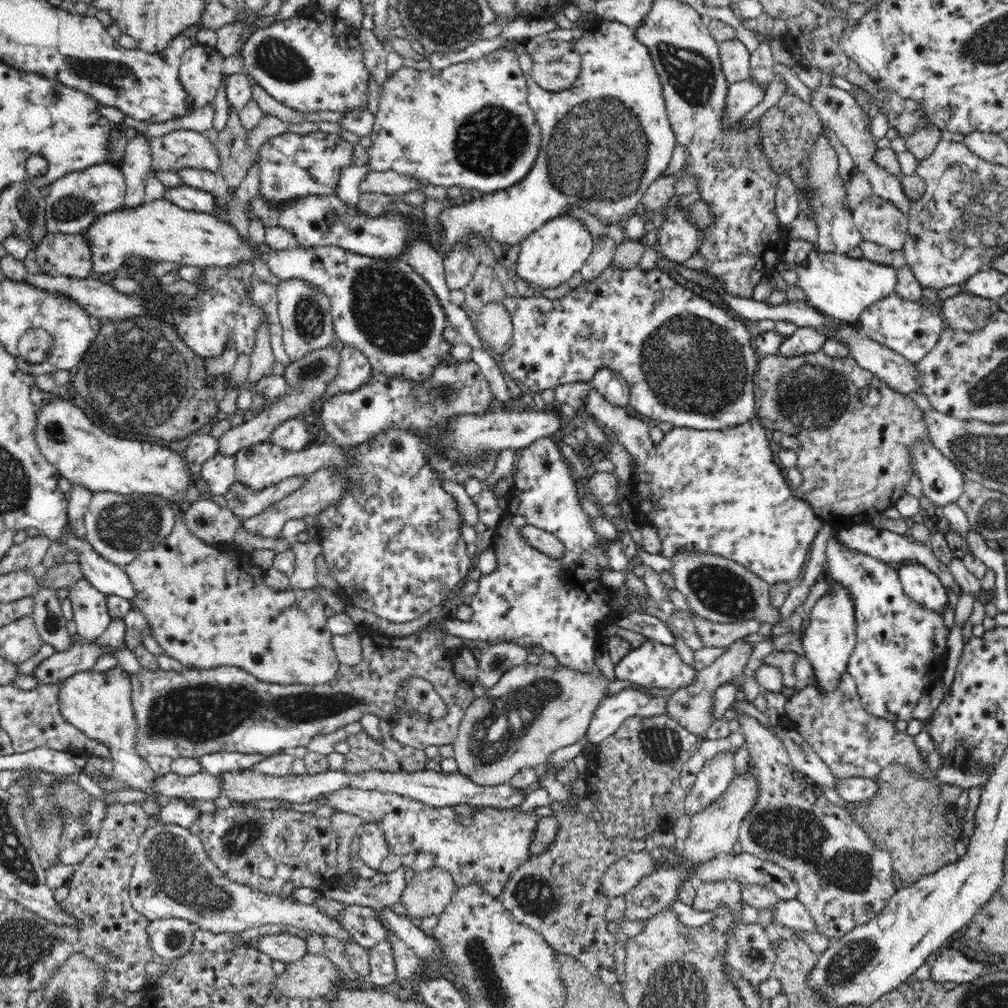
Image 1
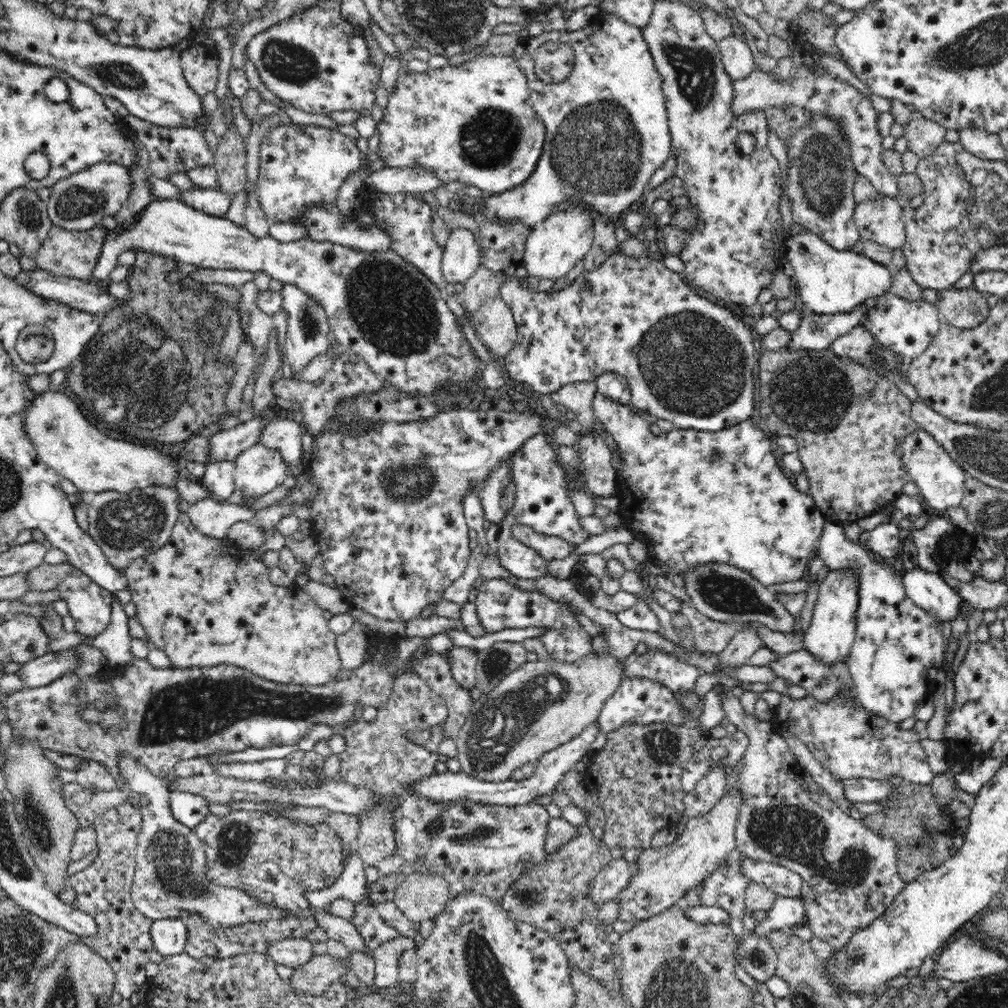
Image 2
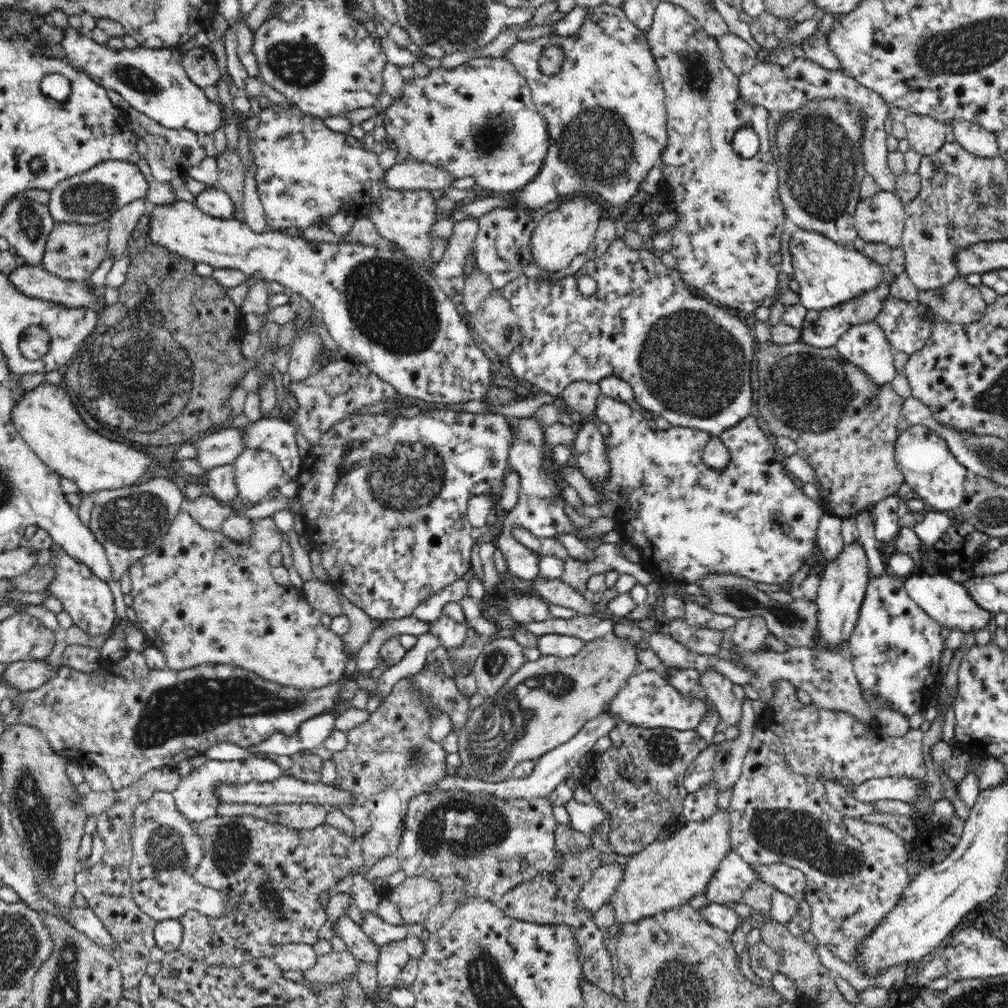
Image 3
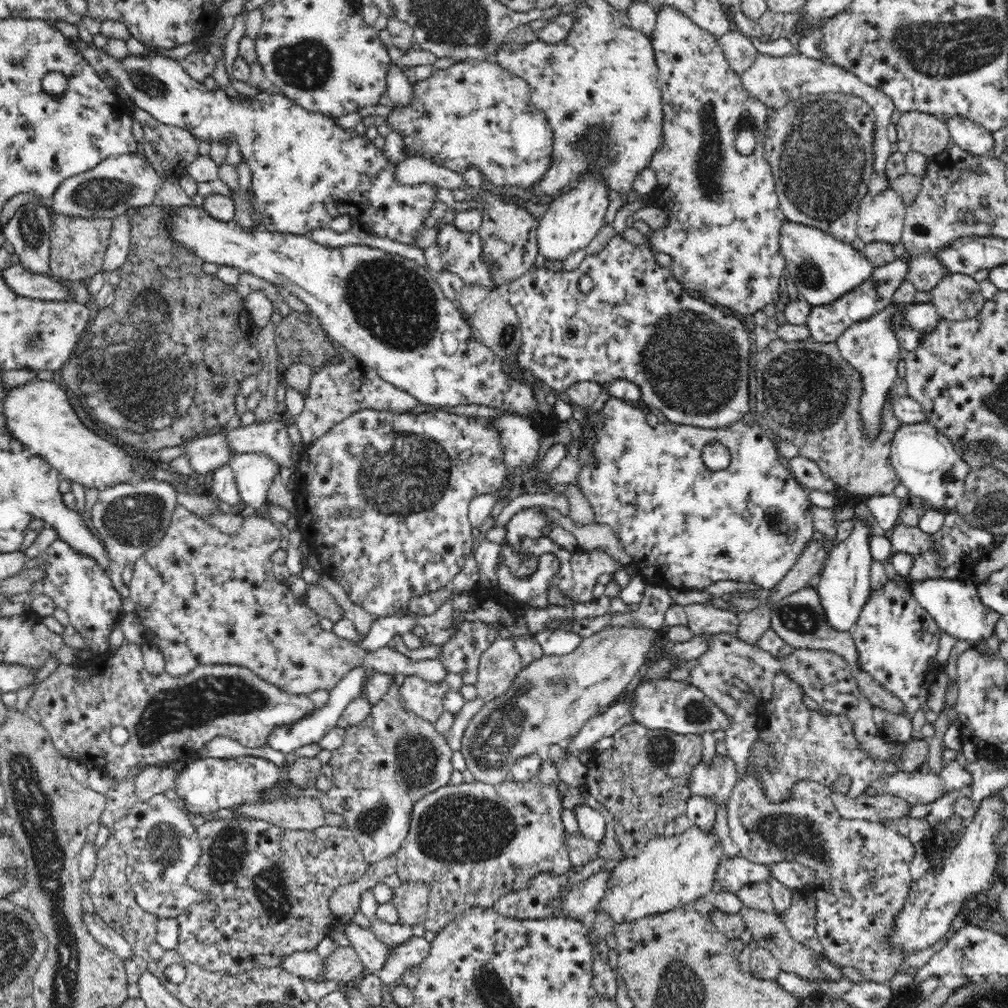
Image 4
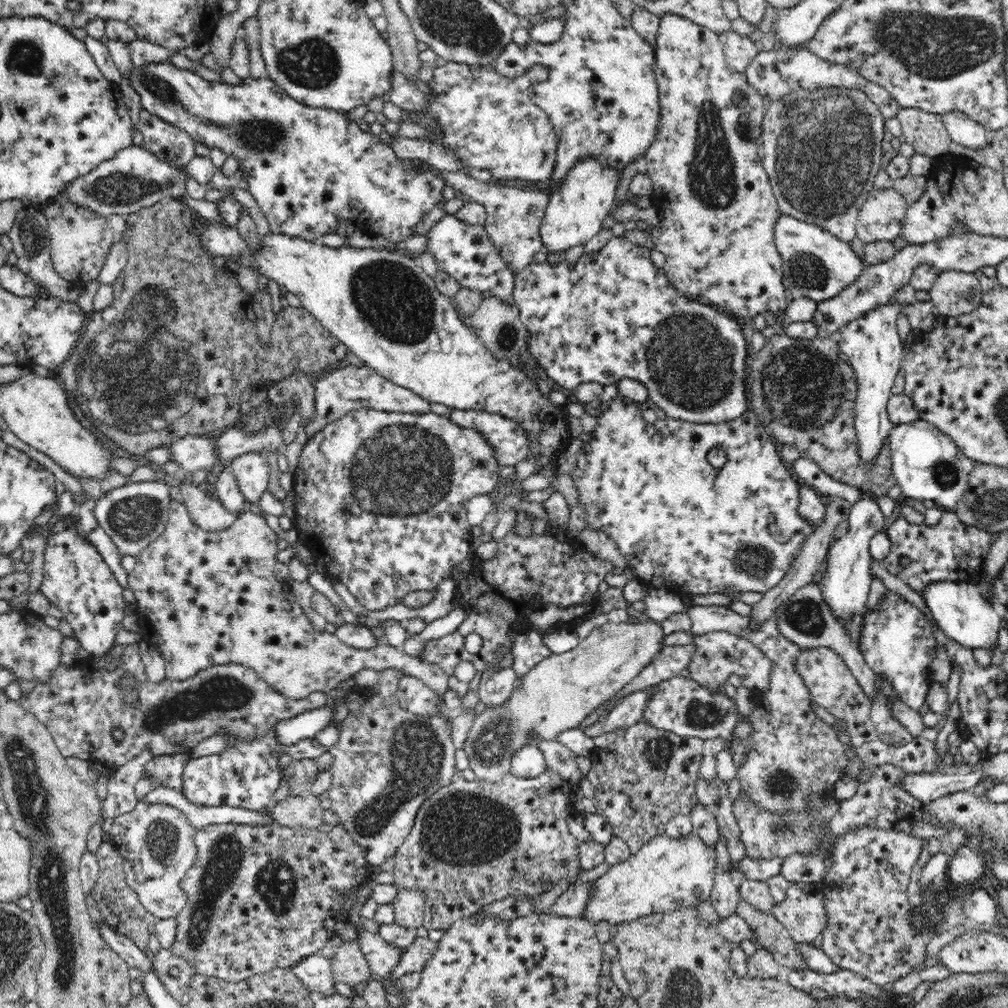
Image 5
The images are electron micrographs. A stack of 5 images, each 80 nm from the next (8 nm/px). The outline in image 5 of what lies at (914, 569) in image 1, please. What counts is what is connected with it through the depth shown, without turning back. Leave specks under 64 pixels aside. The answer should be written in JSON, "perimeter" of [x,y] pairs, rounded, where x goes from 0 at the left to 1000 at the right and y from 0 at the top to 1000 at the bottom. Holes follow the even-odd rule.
{"perimeter":[[[938,575],[921,577],[913,587],[913,592],[917,594],[917,600],[921,602],[925,614],[929,616],[931,623],[937,626],[938,632],[964,644],[979,643],[982,646],[984,641],[988,641],[994,615],[986,601],[975,592],[969,578]]]}

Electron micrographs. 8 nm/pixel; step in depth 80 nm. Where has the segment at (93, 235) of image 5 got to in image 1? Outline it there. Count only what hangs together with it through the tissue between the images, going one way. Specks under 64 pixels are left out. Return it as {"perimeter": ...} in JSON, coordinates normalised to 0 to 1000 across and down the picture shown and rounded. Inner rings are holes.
{"perimeter":[[[48,232],[34,250],[43,271],[69,276],[92,274],[90,247],[82,232]]]}

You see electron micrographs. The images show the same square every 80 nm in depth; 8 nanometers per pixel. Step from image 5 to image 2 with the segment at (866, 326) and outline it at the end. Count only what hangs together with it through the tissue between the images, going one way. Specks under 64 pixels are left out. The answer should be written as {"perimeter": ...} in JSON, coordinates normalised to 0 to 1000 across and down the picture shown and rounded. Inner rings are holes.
{"perimeter":[[[852,322],[843,331],[837,331],[837,333],[829,335],[829,338],[823,341],[822,346],[832,354],[845,355],[849,359],[864,364],[865,367],[874,371],[871,364],[867,364],[863,360],[863,347],[869,341],[866,332],[862,331],[861,327],[858,327],[855,322]]]}

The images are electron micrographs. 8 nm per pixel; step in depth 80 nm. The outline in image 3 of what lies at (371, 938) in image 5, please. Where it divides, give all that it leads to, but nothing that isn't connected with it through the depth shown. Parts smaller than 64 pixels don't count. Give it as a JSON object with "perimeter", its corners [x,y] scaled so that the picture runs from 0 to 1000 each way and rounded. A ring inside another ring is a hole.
{"perimeter":[[[337,909],[333,915],[329,915],[329,922],[331,929],[337,930],[343,936],[344,943],[355,953],[361,953],[373,959],[376,952],[376,938],[359,924],[356,917],[349,914],[347,910]]]}

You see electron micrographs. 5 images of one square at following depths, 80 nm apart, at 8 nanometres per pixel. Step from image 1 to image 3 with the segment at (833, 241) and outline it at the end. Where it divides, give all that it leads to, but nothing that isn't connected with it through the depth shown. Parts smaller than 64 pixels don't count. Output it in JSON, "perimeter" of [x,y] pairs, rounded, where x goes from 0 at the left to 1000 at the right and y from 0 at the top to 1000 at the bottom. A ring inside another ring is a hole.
{"perimeter":[[[808,100],[794,106],[789,113],[777,114],[789,116],[782,118],[777,126],[771,127],[771,144],[774,150],[772,160],[772,177],[774,199],[780,217],[796,228],[810,230],[821,235],[832,244],[844,245],[852,235],[848,226],[848,207],[854,199],[852,186],[859,175],[855,152],[853,152],[853,135],[855,135],[855,116],[849,106],[843,106],[835,100]]]}

